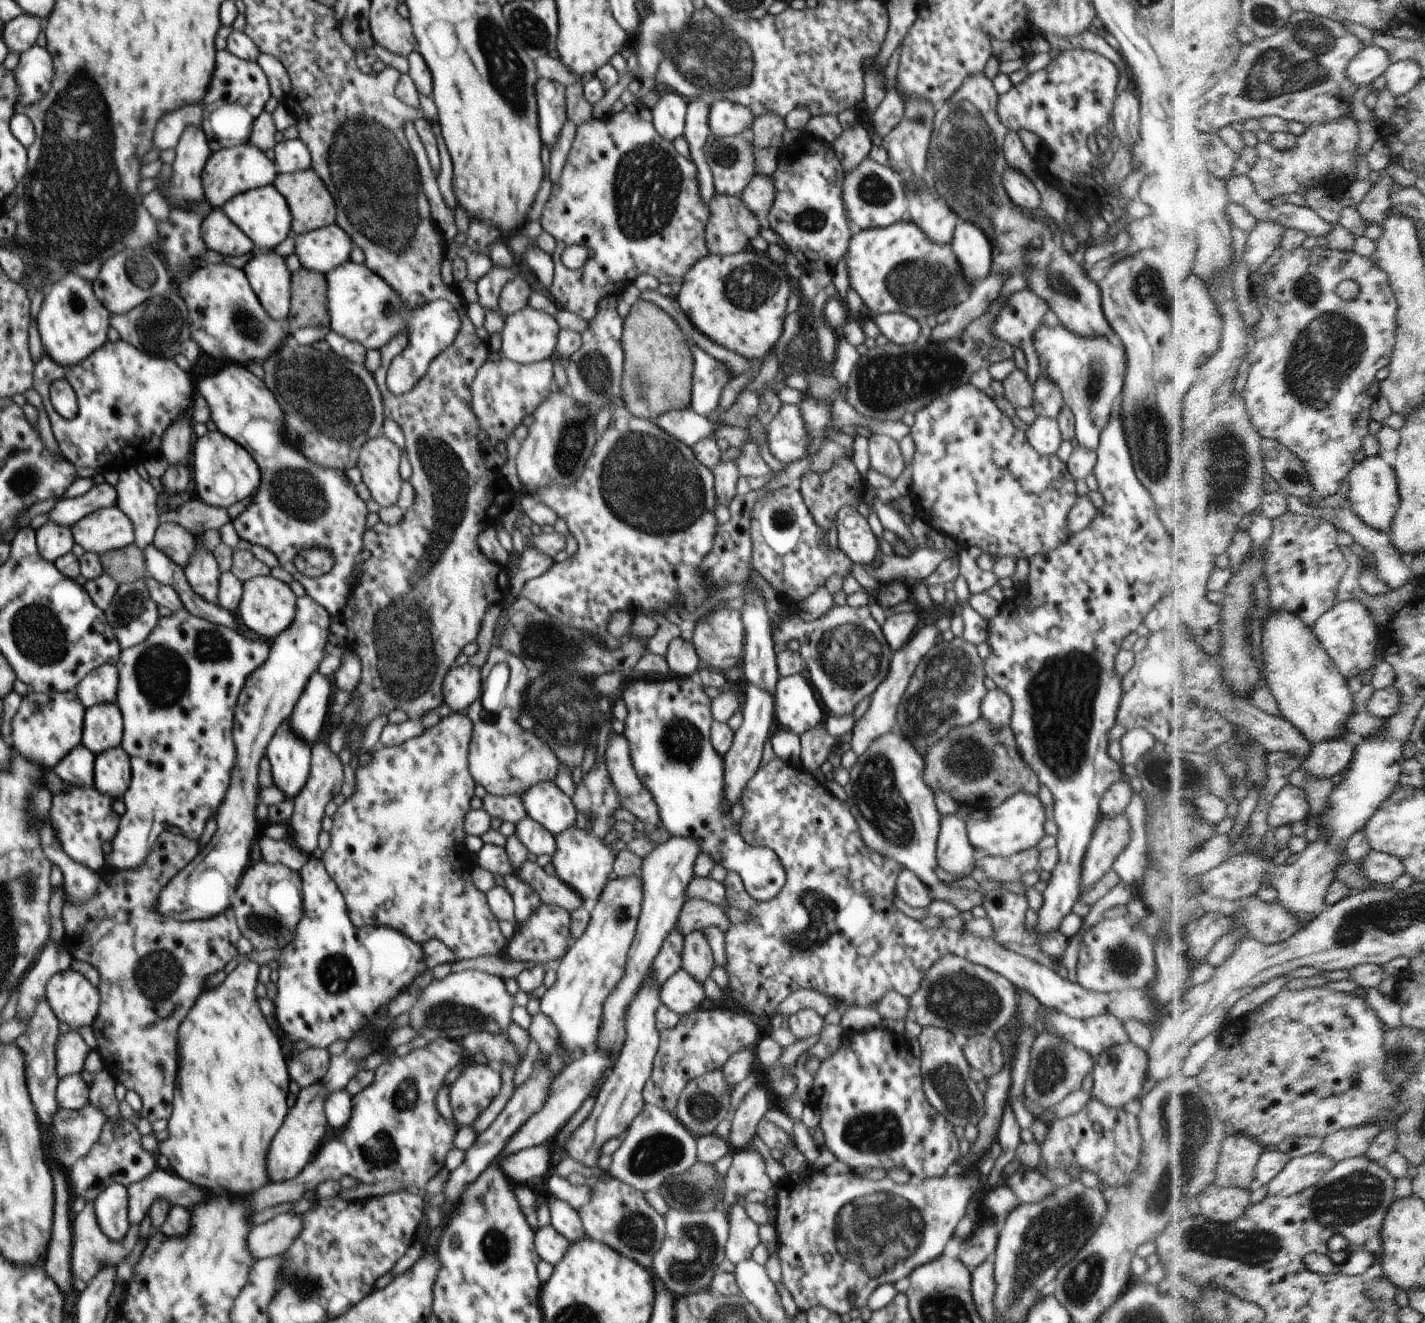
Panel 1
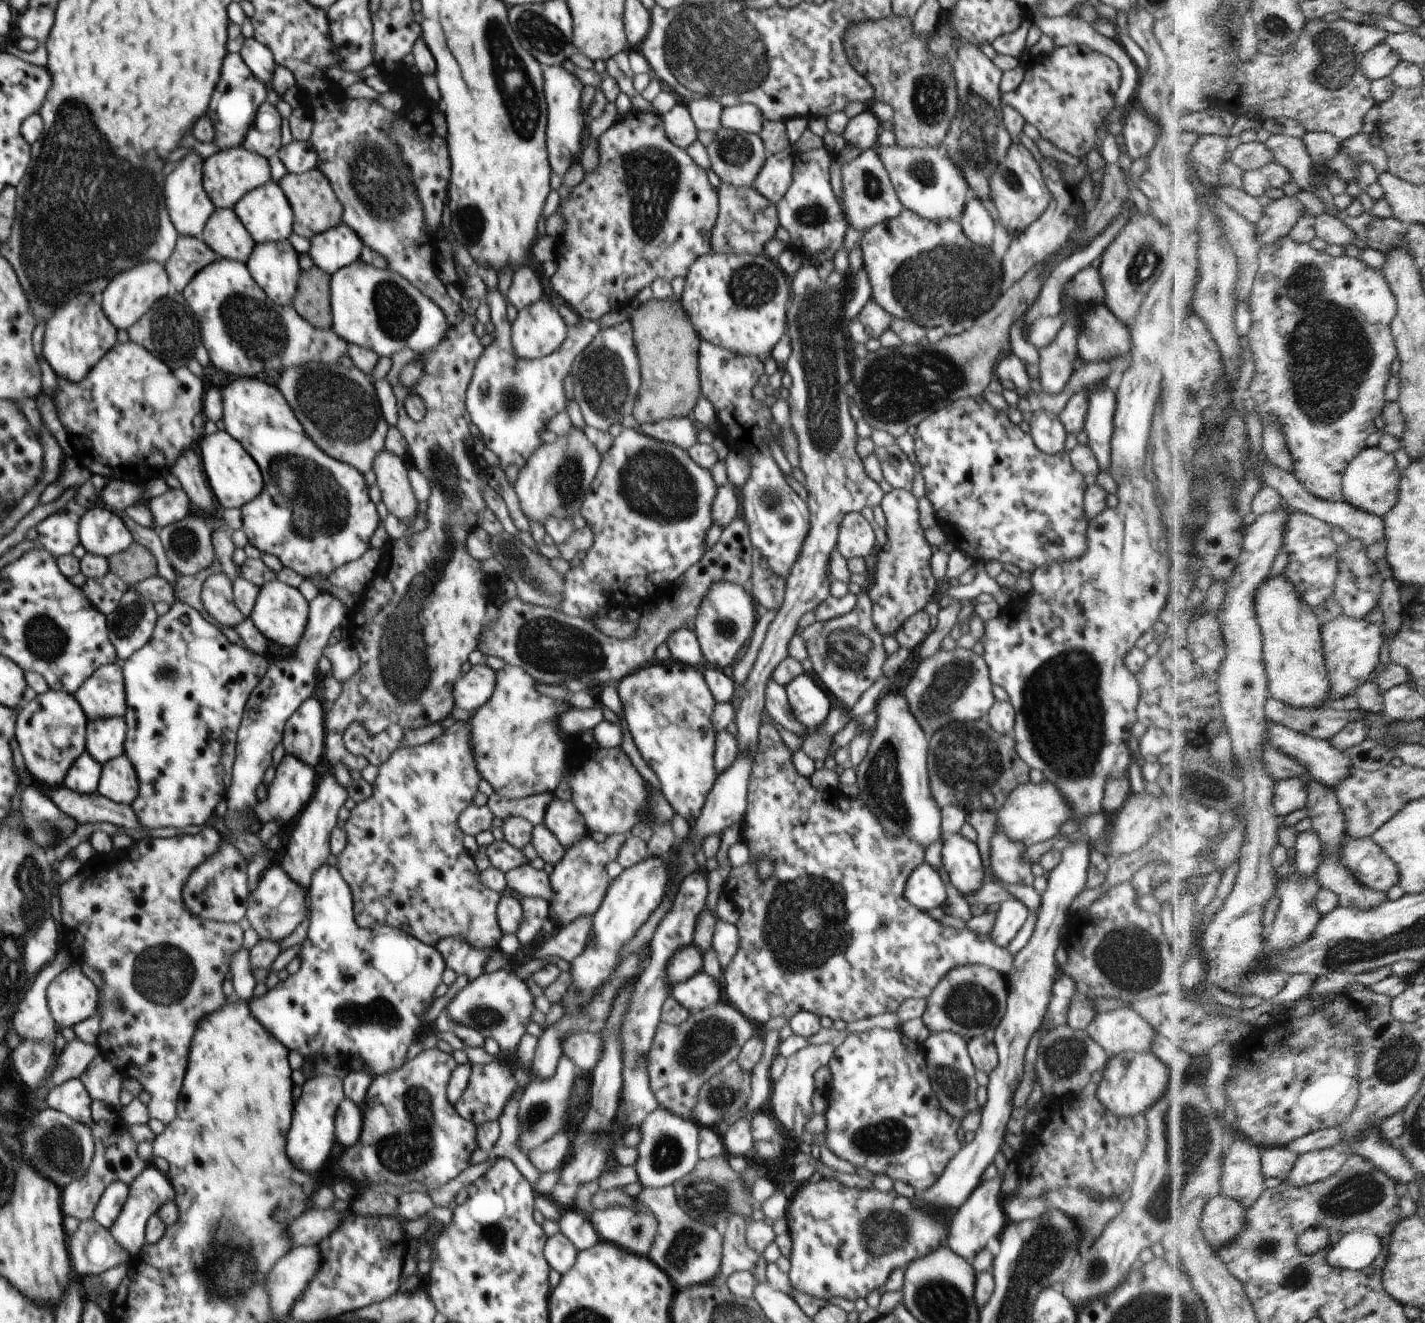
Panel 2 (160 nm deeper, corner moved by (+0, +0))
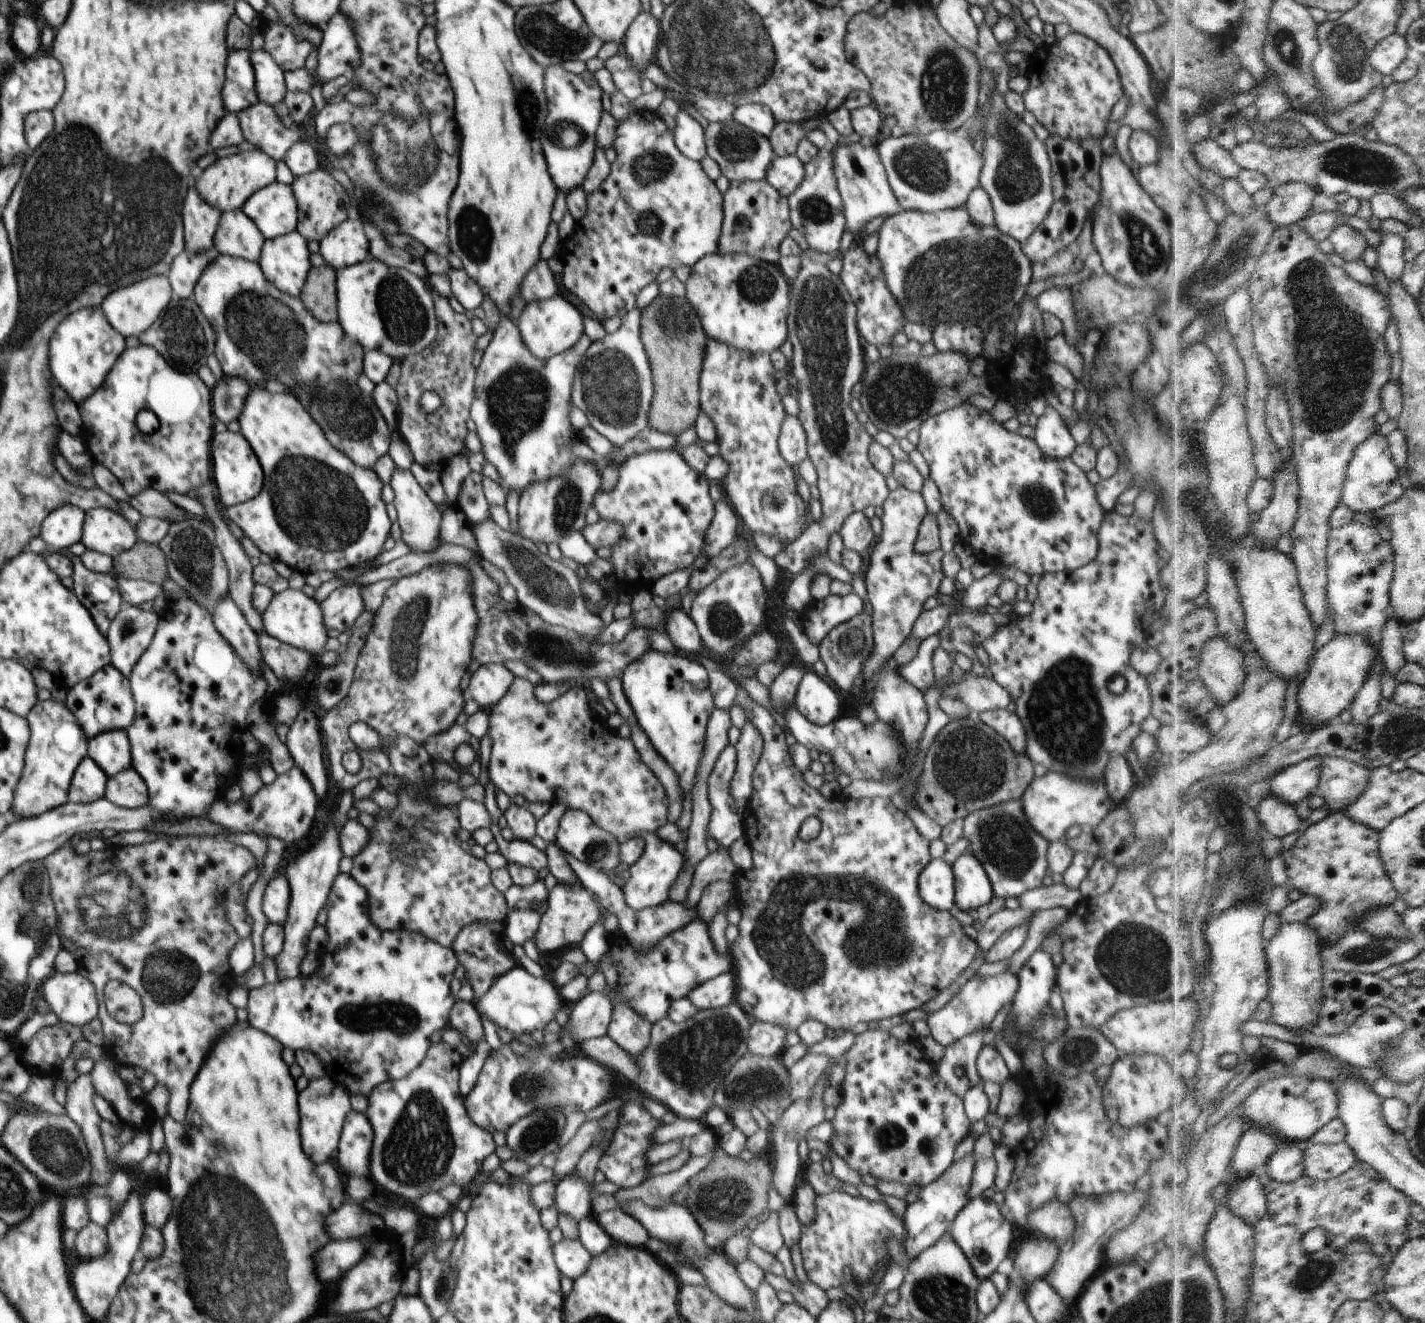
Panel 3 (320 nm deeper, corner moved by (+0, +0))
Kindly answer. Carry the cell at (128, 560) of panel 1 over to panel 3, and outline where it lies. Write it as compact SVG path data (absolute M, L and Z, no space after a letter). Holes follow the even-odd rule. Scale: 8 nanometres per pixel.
M137 541L126 552L113 559L117 577L142 579L161 584L168 576L165 554L159 545Z

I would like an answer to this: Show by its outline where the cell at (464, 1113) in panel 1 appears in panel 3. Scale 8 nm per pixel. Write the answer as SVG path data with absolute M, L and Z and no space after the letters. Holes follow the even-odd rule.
M504 1045L501 1049L492 1050L486 1058L474 1088L465 1099L465 1107L470 1118L491 1135L498 1130L506 1133L522 1117L525 1118L539 1108L550 1108L550 1110L554 1108L555 1111L564 1111L564 1114L579 1110L586 1114L599 1104L615 1098L613 1096L615 1077L616 1074L608 1067L584 1055L564 1058L564 1060L556 1057L556 1060L553 1060L551 1056L536 1051L515 1054L511 1045Z

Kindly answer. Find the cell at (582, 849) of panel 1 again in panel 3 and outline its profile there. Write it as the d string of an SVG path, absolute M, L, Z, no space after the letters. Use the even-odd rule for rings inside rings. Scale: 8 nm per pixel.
M578 878L572 884L558 883L549 891L547 906L542 912L533 940L541 953L561 952L570 949L571 944L579 946L586 933L600 920L600 917L601 908L598 902L593 900Z

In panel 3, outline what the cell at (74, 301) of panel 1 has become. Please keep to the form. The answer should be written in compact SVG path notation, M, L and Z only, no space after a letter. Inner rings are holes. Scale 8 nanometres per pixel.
M101 306L84 307L68 315L59 322L49 342L49 365L53 378L56 378L58 386L64 388L74 402L84 402L104 384L114 363L126 348L124 340L125 338L108 322Z

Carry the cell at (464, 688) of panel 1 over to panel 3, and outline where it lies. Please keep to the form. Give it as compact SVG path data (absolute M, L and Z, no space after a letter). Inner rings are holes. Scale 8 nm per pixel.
M490 663L480 665L478 670L471 675L470 684L466 690L467 696L472 698L479 704L480 710L489 710L508 692L515 676L506 668L504 663Z

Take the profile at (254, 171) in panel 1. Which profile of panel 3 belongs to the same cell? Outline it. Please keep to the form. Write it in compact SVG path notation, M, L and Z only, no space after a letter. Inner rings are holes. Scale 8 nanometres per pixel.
M242 151L226 158L218 158L203 170L195 184L200 196L220 212L237 211L256 191L276 182L276 161L264 151Z

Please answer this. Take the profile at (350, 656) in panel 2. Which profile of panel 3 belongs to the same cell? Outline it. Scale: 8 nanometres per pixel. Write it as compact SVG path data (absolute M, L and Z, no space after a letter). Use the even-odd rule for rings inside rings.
M288 588L276 593L262 616L265 632L271 637L295 646L297 649L307 650L315 657L324 652L323 648L329 637L321 606L302 589Z

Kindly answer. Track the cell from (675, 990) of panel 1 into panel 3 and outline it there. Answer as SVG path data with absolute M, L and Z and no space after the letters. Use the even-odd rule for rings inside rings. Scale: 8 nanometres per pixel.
M733 972L724 973L698 985L687 996L698 1010L719 1009L736 1000L736 980Z

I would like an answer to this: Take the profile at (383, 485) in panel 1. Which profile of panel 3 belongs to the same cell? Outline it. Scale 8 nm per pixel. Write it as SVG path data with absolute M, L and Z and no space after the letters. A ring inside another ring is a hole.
M396 467L390 486L394 490L393 504L397 510L398 524L402 530L402 539L415 553L431 553L436 551L441 542L441 522L443 512L438 505L426 494L422 485L414 478L410 470Z

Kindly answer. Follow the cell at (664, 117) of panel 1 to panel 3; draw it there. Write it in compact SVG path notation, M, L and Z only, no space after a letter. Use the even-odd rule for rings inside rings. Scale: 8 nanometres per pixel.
M680 110L675 118L676 130L673 131L673 135L678 150L689 159L700 163L707 156L702 126L688 114L688 110Z

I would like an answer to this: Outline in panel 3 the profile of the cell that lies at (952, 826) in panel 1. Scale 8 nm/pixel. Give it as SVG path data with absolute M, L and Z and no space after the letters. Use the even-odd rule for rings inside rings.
M970 852L951 865L955 878L955 904L963 911L973 911L988 904L995 896L991 882L980 861Z

